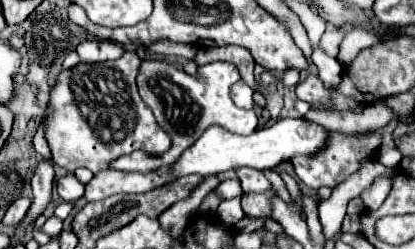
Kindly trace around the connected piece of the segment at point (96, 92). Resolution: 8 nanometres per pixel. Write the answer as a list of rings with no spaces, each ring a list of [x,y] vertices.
[[[126,52],[116,62],[80,62],[56,76],[44,126],[52,162],[56,166],[68,172],[88,168],[96,174],[106,170],[112,160],[134,150],[146,150],[148,154],[160,156],[170,148],[172,140],[168,132],[158,126],[150,106],[138,94],[138,72],[140,58],[134,52]]]

